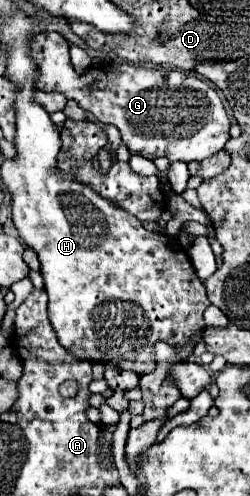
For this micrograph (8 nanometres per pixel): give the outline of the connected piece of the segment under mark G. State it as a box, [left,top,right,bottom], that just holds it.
[32,31,230,161]

